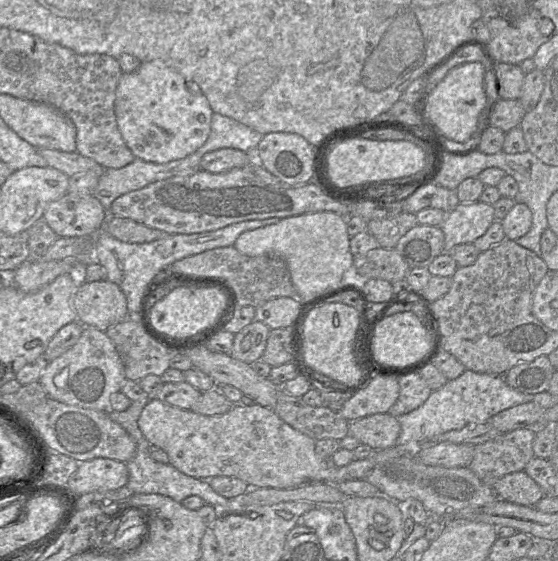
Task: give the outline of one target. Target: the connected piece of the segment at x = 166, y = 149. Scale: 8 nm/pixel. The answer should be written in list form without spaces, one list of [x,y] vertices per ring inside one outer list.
[[[150,61],[150,62],[141,62],[139,68],[132,73],[122,73],[116,89],[116,99],[114,105],[117,125],[119,131],[126,142],[129,149],[132,151],[136,158],[141,160],[163,164],[174,160],[183,159],[186,156],[194,153],[198,150],[208,139],[211,131],[211,118],[214,113],[208,103],[206,97],[201,94],[194,94],[190,92],[187,88],[187,82],[185,78],[177,72],[175,69],[169,67],[161,61]]]

